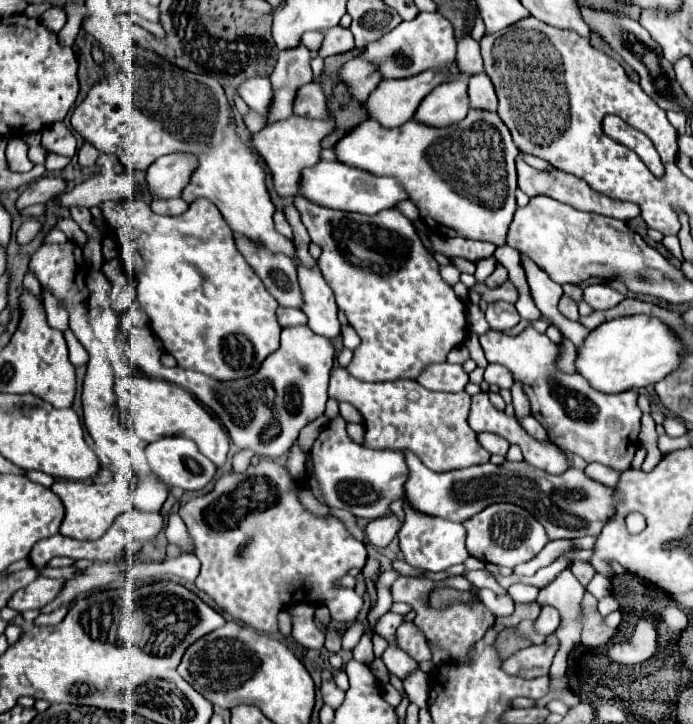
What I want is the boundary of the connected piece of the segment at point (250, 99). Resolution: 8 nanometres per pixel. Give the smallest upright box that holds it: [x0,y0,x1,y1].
[239,77,271,115]

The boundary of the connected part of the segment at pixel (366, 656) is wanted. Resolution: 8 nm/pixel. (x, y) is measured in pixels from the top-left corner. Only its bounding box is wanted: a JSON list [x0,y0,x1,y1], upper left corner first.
[353,633,375,665]

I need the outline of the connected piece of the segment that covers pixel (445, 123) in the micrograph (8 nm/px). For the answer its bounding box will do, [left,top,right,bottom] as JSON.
[415,77,469,127]

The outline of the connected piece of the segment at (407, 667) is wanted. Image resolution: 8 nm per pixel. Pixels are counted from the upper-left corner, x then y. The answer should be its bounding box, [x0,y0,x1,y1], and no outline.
[385,643,417,677]

